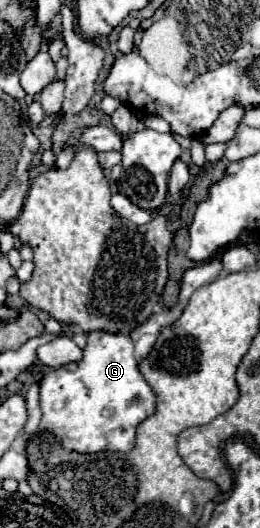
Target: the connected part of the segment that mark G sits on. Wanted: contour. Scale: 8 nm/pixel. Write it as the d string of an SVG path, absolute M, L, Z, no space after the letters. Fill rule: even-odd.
M91 332L83 360L75 372L65 368L51 370L39 382L41 400L41 424L39 432L53 432L63 448L91 454L103 450L129 452L135 446L137 426L155 412L157 396L139 372L139 362L133 354L133 342L129 336L115 336L105 332ZM103 420L111 420L113 430L105 430Z

